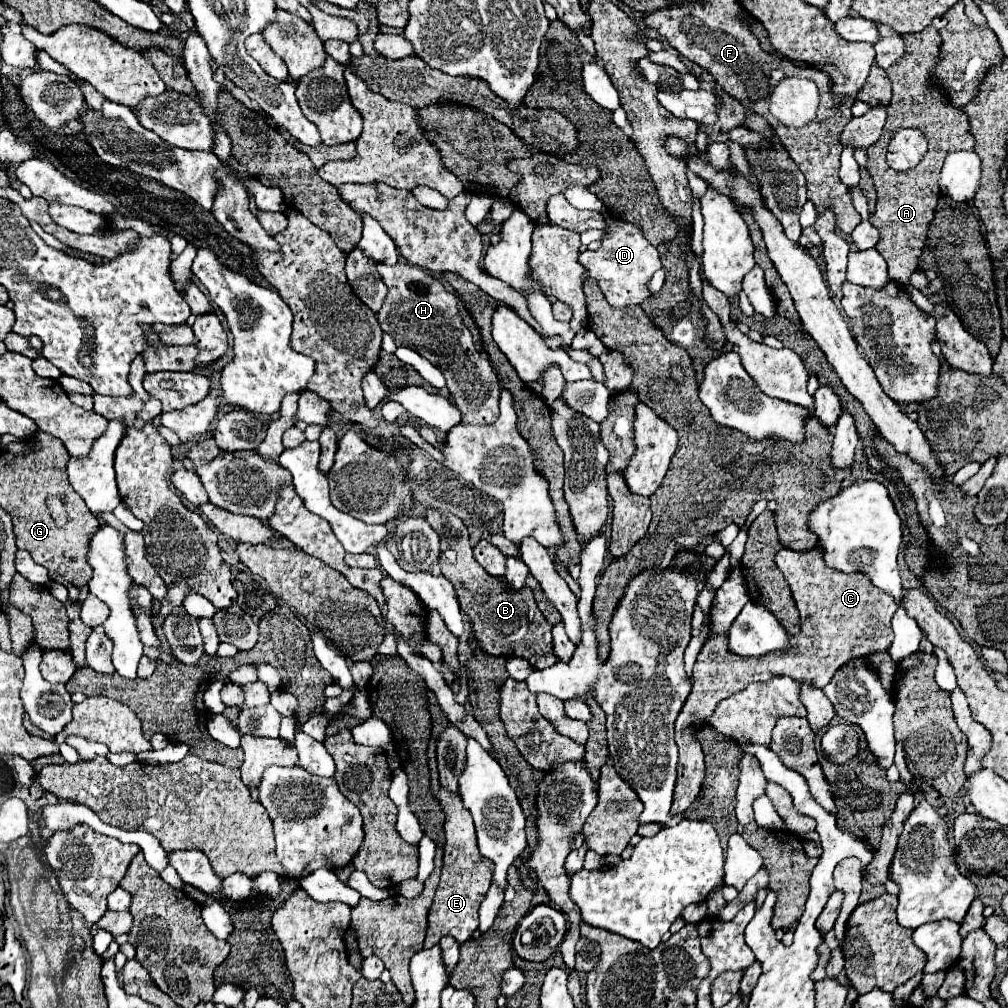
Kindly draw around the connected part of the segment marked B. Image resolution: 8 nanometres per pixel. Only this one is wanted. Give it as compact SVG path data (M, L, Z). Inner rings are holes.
M427 510L425 514L431 528L439 530L441 538L441 574L451 580L455 592L459 596L459 604L469 616L473 624L473 632L479 638L479 646L491 656L521 656L525 658L535 670L549 668L557 662L551 644L551 626L547 624L545 616L535 604L533 592L525 586L521 590L511 590L503 576L493 578L477 564L473 558L473 550L469 546L469 532L463 520L459 520L451 512Z

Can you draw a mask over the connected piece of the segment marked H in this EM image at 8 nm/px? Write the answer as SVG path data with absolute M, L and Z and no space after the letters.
M397 262L393 266L377 264L377 270L387 286L387 298L377 312L381 330L393 336L397 346L415 350L443 372L447 388L455 406L461 410L465 424L493 424L499 416L501 384L487 354L479 354L473 346L473 336L459 316L459 298L455 298L441 280L433 278L419 266Z

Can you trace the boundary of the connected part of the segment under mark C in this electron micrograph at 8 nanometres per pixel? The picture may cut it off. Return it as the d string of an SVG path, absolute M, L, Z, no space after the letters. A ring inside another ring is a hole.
M781 548L775 554L775 566L783 572L789 582L793 600L799 610L799 634L791 636L785 652L769 652L763 656L741 658L727 650L727 636L715 636L701 648L693 668L693 690L675 722L675 742L679 748L679 766L671 814L685 812L697 798L705 762L701 744L695 740L695 732L709 720L713 710L723 698L743 690L749 682L767 682L775 676L789 676L797 682L809 682L811 686L823 688L833 674L851 658L859 658L871 652L889 650L893 642L891 618L897 610L895 598L875 588L863 574L841 574L823 564L819 548L809 552L793 552Z

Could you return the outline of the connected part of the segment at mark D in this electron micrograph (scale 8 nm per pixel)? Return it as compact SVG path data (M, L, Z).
M605 214L603 218L607 224L607 236L601 240L601 248L595 252L591 252L591 250L583 252L579 256L579 264L587 270L587 274L591 278L597 280L603 296L607 298L607 302L611 306L623 308L623 306L641 304L643 300L647 300L651 296L647 290L647 282L661 268L659 252L635 228L635 224L611 218L609 214Z

